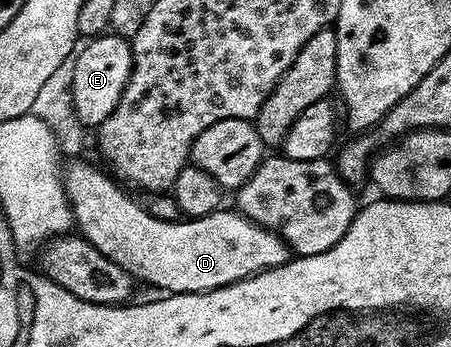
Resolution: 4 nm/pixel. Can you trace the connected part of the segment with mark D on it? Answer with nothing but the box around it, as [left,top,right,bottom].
[63,157,291,295]

